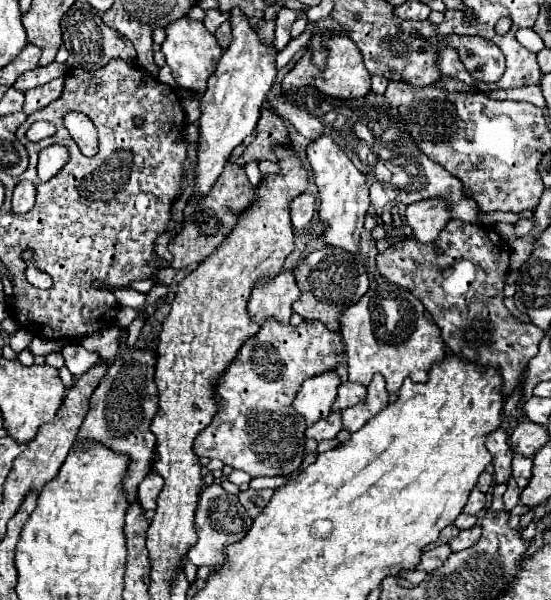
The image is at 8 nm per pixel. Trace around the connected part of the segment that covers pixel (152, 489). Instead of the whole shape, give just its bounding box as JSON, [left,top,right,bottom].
[137,472,163,510]

